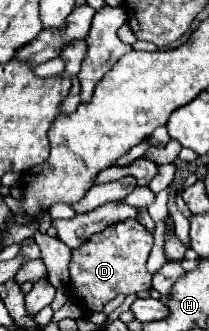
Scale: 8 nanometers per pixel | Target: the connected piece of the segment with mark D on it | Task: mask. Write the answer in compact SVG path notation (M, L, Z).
M125 220L107 226L103 232L93 234L71 256L69 274L73 298L79 300L87 312L101 312L101 308L117 294L139 294L151 290L151 274L147 272L147 258L153 248L153 234L137 220Z

